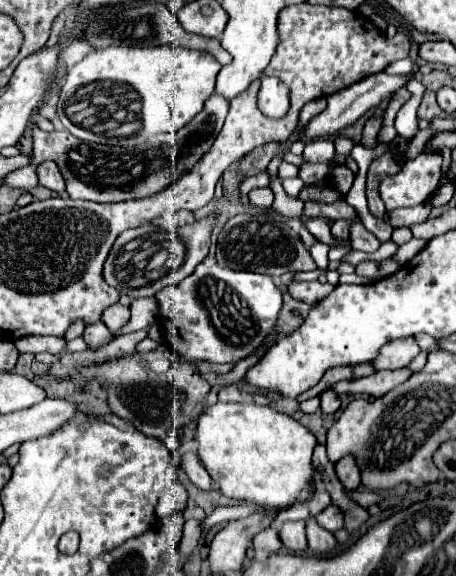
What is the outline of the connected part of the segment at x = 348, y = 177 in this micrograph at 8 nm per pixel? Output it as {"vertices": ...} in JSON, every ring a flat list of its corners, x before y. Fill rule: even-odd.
{"vertices":[[344,165,344,167,336,167,332,173,330,173,330,179,334,179,334,189,342,195,342,199,346,199,346,193,350,191,352,183,354,183,354,173]]}

